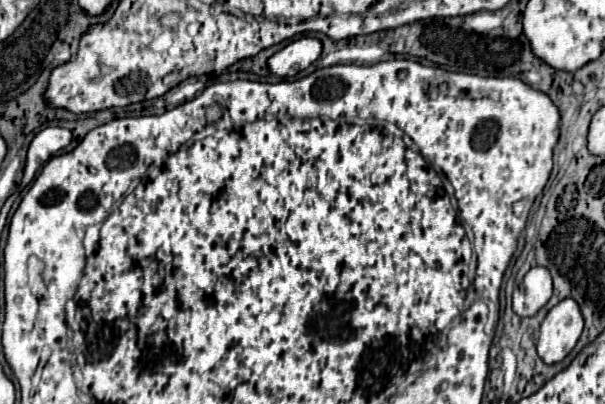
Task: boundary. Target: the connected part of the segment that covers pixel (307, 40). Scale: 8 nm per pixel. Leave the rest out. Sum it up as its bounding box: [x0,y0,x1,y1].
[268,36,322,76]

